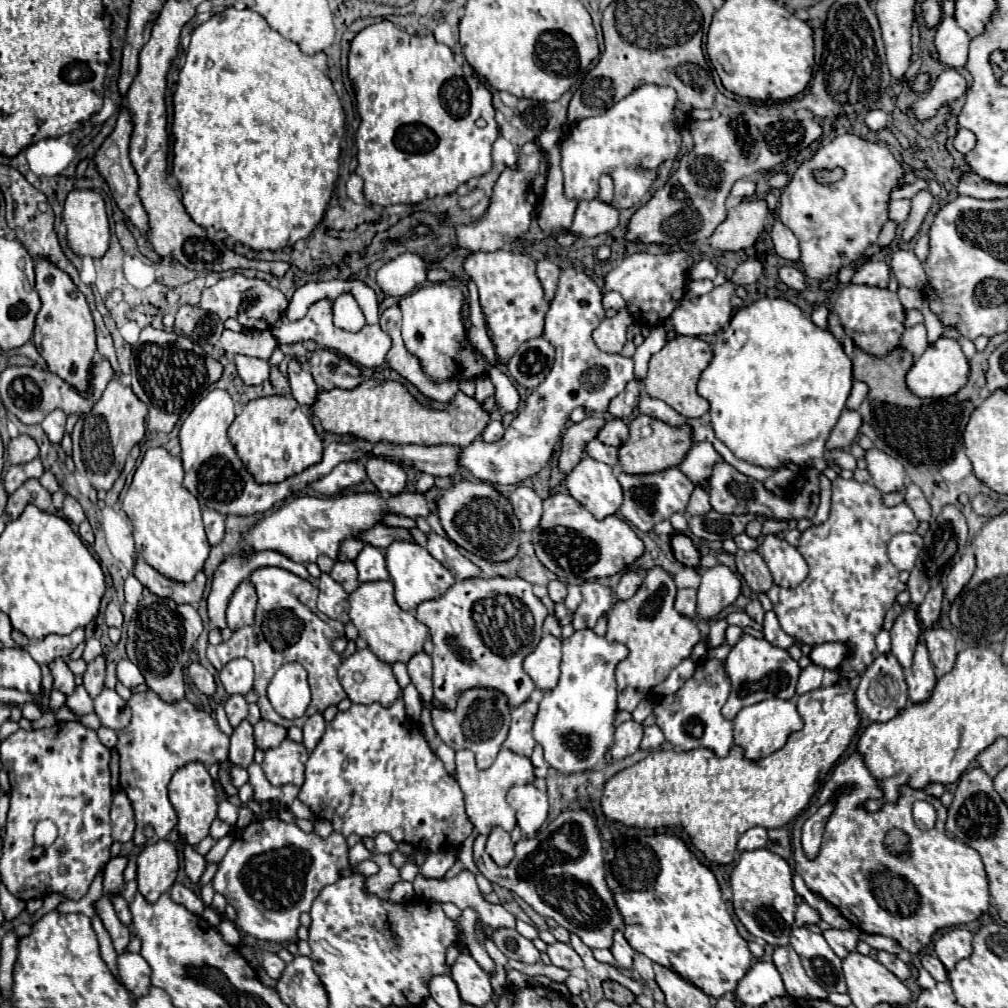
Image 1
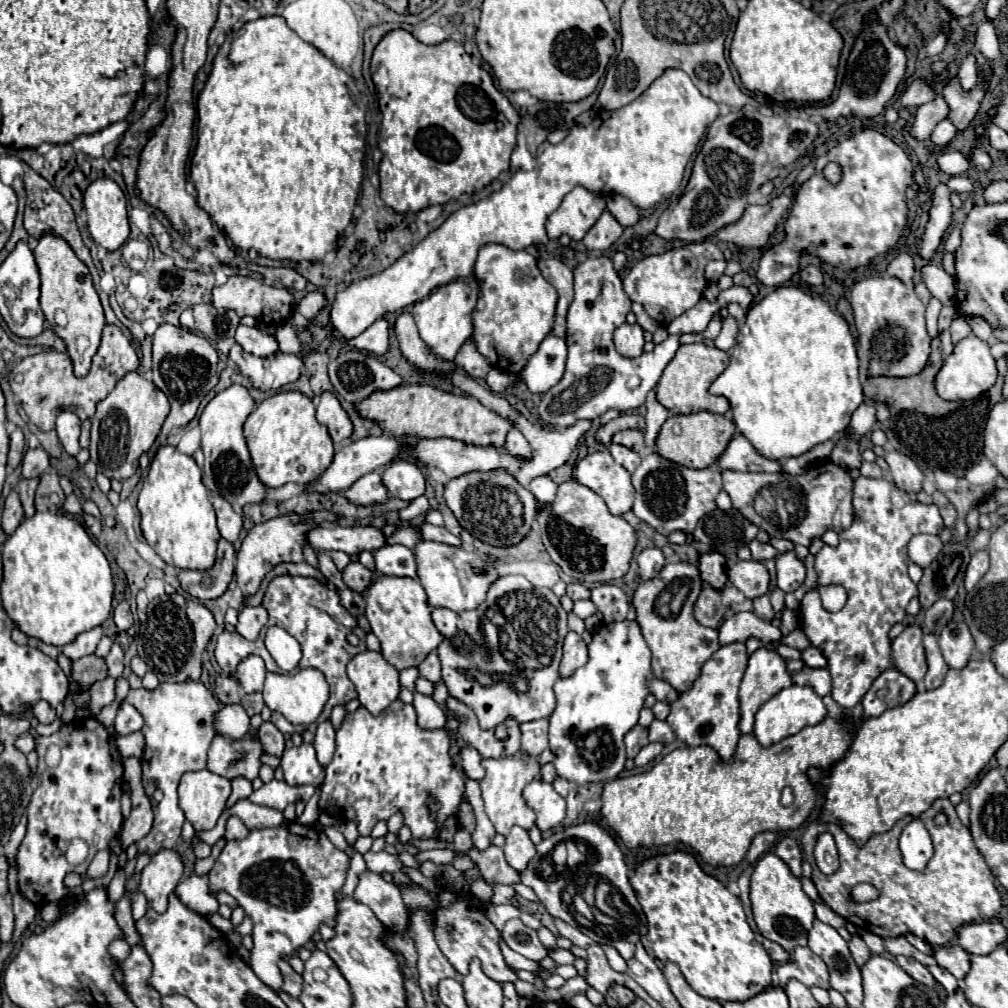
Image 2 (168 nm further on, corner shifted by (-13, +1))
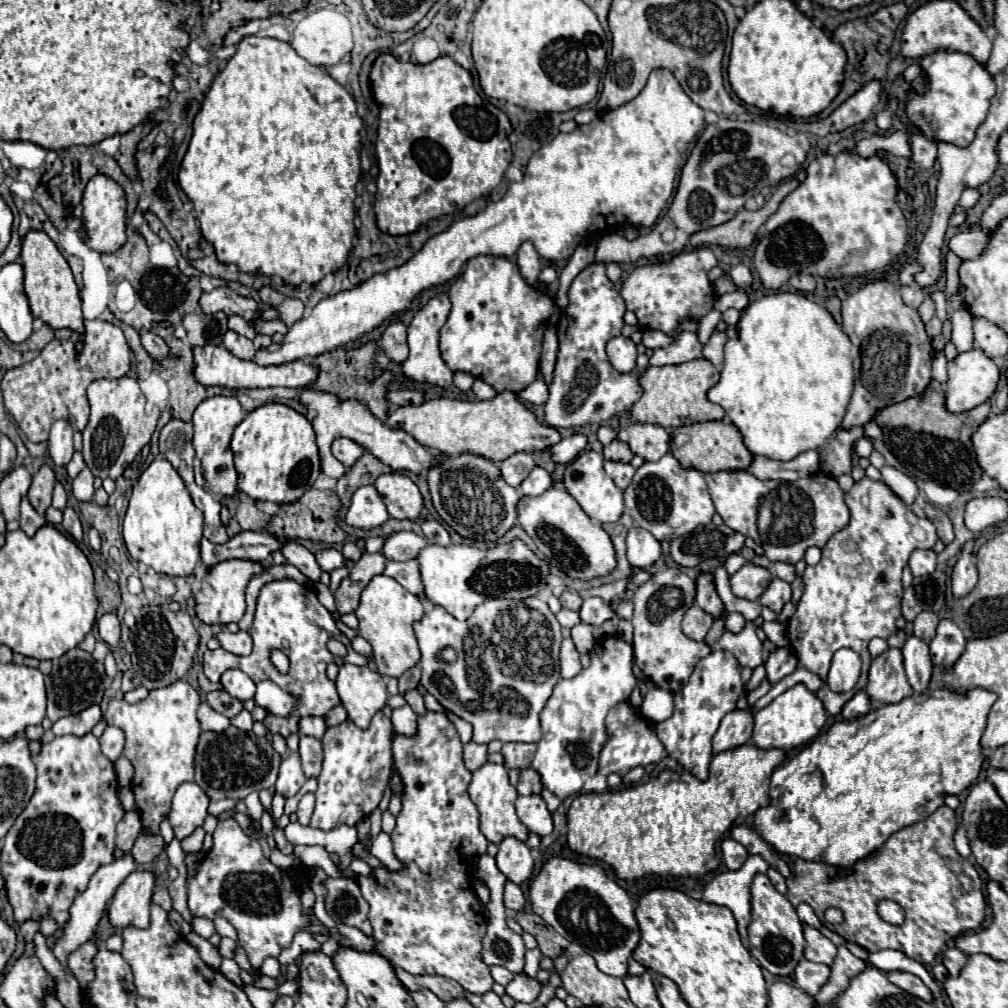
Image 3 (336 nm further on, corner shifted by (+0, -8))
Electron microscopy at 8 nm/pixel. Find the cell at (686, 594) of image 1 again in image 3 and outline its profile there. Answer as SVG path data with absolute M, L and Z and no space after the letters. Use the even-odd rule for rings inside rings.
M697 605L689 607L683 617L683 633L693 641L703 641L711 625L713 625L713 617L703 609L699 609Z

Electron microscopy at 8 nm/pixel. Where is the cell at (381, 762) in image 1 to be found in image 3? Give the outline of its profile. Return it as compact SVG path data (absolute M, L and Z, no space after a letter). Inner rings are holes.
M379 711L375 713L371 725L367 729L359 729L351 719L343 721L341 725L329 727L321 739L323 743L323 771L319 775L319 787L315 791L317 803L311 817L311 827L329 831L339 825L355 825L363 817L369 817L381 797L385 795L387 787L391 795L403 795L403 781L399 777L393 763L391 743L393 743L393 725L391 719Z

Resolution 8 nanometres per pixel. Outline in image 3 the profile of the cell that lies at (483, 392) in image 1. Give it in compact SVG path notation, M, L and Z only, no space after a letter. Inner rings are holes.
M475 379L475 385L473 385L473 393L477 395L477 399L493 399L493 397L497 395L497 391L495 391L491 385L483 383L481 379Z

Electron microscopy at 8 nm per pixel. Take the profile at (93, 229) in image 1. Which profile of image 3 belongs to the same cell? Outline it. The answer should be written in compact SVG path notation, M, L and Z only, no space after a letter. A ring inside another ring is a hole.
M93 177L83 191L83 231L87 247L97 253L113 253L125 243L125 193L109 177Z

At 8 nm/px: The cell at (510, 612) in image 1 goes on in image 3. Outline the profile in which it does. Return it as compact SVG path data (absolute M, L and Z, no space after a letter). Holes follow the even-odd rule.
M527 597L521 601L487 599L467 621L457 621L447 611L443 611L443 607L431 607L423 615L423 619L415 623L413 629L421 647L421 685L445 709L453 711L473 725L475 743L489 743L493 739L499 739L503 743L537 743L541 739L539 711L549 699L553 685L559 681L559 643L563 639L561 627L545 601L541 601L539 597ZM445 647L453 647L457 651L457 659L453 663L441 659L439 653Z

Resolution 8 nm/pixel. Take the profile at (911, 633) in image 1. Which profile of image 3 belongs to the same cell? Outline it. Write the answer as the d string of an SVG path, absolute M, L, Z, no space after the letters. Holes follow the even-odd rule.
M891 647L873 659L869 669L867 693L877 705L899 703L901 699L913 695L913 689L903 671L901 649Z

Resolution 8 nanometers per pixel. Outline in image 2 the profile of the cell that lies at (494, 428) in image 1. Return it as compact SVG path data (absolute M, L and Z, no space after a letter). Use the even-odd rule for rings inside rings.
M510 430L506 436L506 450L512 456L524 456L524 460L532 460L532 448L522 436L520 430Z

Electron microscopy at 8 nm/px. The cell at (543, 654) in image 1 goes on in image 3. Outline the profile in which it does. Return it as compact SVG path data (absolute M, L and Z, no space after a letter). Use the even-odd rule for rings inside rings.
M563 639L561 653L559 653L559 665L561 665L561 677L571 679L575 677L583 667L579 661L579 651L575 649L571 639Z

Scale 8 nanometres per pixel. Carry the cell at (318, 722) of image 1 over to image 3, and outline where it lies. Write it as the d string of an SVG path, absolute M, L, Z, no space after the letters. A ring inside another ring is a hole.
M301 735L299 755L303 761L305 777L317 777L321 773L321 761L323 761L321 741L315 737L309 737L309 735Z

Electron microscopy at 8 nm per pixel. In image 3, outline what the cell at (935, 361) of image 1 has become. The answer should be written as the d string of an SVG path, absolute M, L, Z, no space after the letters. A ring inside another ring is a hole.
M979 349L959 353L953 361L949 361L947 373L949 373L949 379L947 379L947 389L945 389L945 407L951 413L963 413L981 405L993 395L999 381L997 365Z

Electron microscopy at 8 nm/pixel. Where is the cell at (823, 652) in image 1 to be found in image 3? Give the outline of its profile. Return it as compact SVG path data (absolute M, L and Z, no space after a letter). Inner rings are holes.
M781 647L781 649L775 649L769 655L769 659L767 659L765 665L767 665L767 679L771 683L777 683L779 679L783 679L785 675L789 675L789 673L795 671L797 659L795 659L795 655L789 649Z

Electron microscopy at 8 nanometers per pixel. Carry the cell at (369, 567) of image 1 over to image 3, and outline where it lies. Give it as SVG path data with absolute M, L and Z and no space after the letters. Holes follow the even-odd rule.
M387 561L383 575L393 577L409 593L423 599L423 583L419 579L419 565L415 561Z

